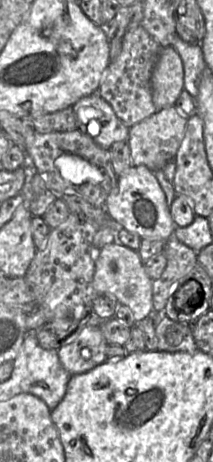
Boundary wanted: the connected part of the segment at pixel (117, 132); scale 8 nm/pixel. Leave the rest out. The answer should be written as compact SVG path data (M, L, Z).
M98 93L82 97L72 106L72 110L77 129L102 148L109 150L115 142L128 141L130 128Z

